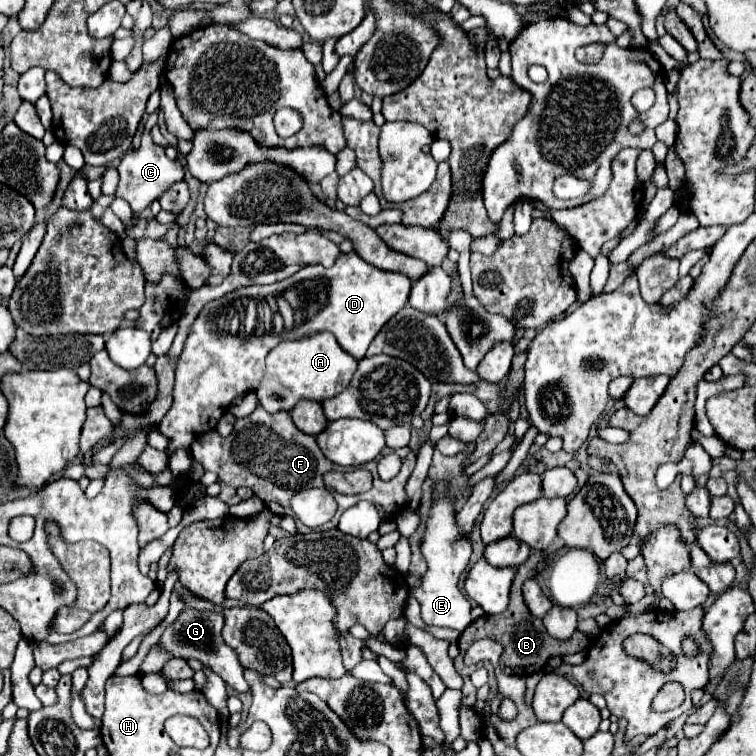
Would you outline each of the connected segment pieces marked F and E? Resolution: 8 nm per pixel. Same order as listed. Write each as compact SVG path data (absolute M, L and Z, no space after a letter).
M257 406L251 416L237 420L227 438L221 438L215 430L201 434L191 444L191 454L205 470L215 472L227 486L251 488L255 496L279 516L293 516L289 506L291 498L305 488L325 488L323 474L337 470L337 464L329 462L319 450L315 436L303 434L295 428L289 412L269 414L263 406Z
M447 484L435 486L435 502L431 506L427 530L423 536L423 556L429 564L429 570L422 576L421 586L413 588L413 598L421 604L421 618L429 626L447 626L457 632L463 632L471 624L471 604L459 590L459 576L467 568L471 556L471 542L463 538L455 524L455 506L453 500L445 498Z

